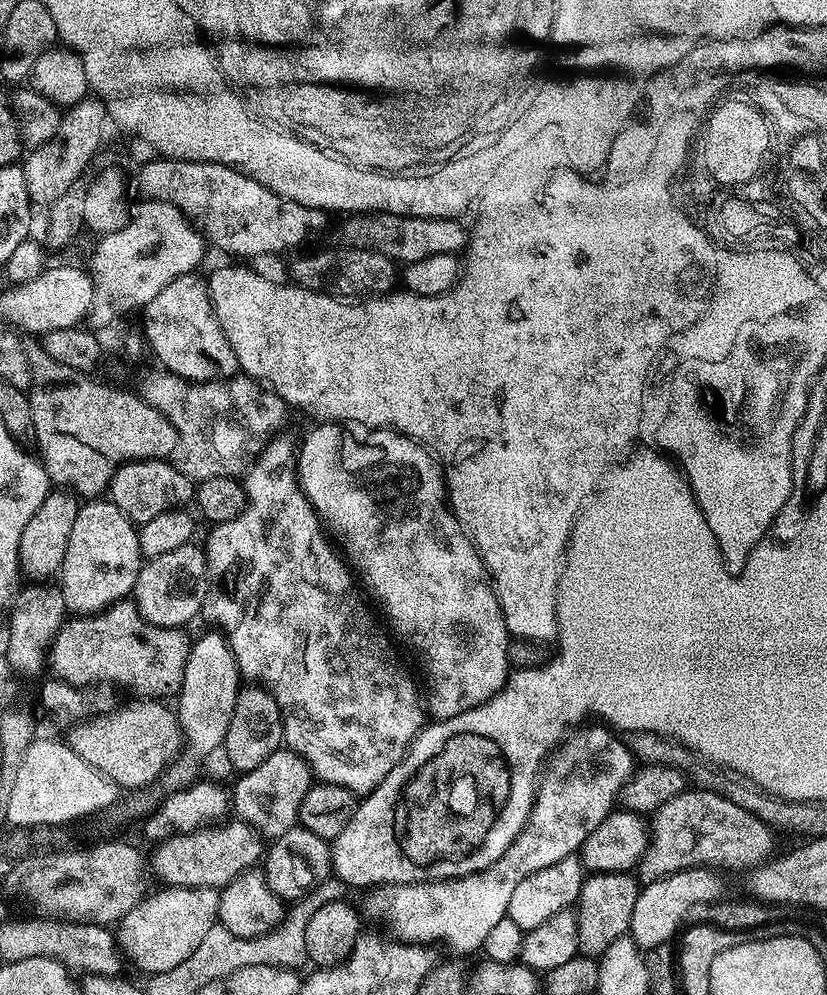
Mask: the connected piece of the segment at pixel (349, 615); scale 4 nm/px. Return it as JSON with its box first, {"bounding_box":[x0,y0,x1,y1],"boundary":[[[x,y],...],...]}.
{"bounding_box":[206,441,422,794],"boundary":[[[277,441],[266,448],[263,454],[256,458],[254,465],[243,477],[242,483],[247,496],[246,509],[239,517],[233,521],[217,524],[211,530],[206,543],[206,555],[208,557],[208,578],[210,587],[208,589],[208,599],[206,601],[206,616],[213,620],[215,627],[228,637],[228,645],[234,654],[236,664],[240,667],[241,677],[248,682],[257,682],[267,688],[271,696],[276,699],[282,714],[282,726],[284,727],[284,744],[297,752],[303,760],[307,760],[308,767],[311,768],[313,777],[317,781],[326,784],[337,784],[346,790],[357,794],[367,794],[398,766],[398,762],[406,754],[409,744],[422,727],[420,721],[420,704],[416,701],[417,685],[413,677],[403,672],[390,657],[384,653],[382,645],[376,641],[376,636],[372,633],[372,628],[368,625],[368,616],[364,613],[364,608],[360,605],[360,596],[352,592],[352,580],[336,565],[336,560],[332,557],[332,552],[328,549],[329,541],[322,533],[322,526],[318,521],[315,512],[308,499],[300,491],[296,479],[296,469],[294,467],[294,448],[290,445]]]}

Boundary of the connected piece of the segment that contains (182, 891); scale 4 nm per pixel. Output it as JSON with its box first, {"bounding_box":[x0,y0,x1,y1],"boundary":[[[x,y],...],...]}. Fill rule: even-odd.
{"bounding_box":[114,887,220,974],"boundary":[[[161,887],[161,892],[153,891],[145,896],[130,914],[126,914],[118,921],[118,927],[114,935],[121,953],[128,956],[144,971],[144,974],[155,974],[174,970],[178,962],[186,962],[194,950],[198,950],[198,942],[202,942],[203,936],[218,924],[218,906],[220,905],[220,893],[215,888],[173,888]]]}

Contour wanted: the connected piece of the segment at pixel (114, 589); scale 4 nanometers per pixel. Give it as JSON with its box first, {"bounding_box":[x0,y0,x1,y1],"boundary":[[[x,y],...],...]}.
{"bounding_box":[58,498,141,614],"boundary":[[[92,498],[81,503],[78,518],[74,518],[74,526],[70,529],[70,542],[66,542],[66,558],[62,558],[58,573],[58,587],[67,611],[72,614],[91,614],[131,597],[141,567],[138,528],[132,523],[132,519],[118,510],[118,506],[108,498]]]}

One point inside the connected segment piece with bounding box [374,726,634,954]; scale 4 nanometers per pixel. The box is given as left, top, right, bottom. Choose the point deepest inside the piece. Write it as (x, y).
(589, 770)

